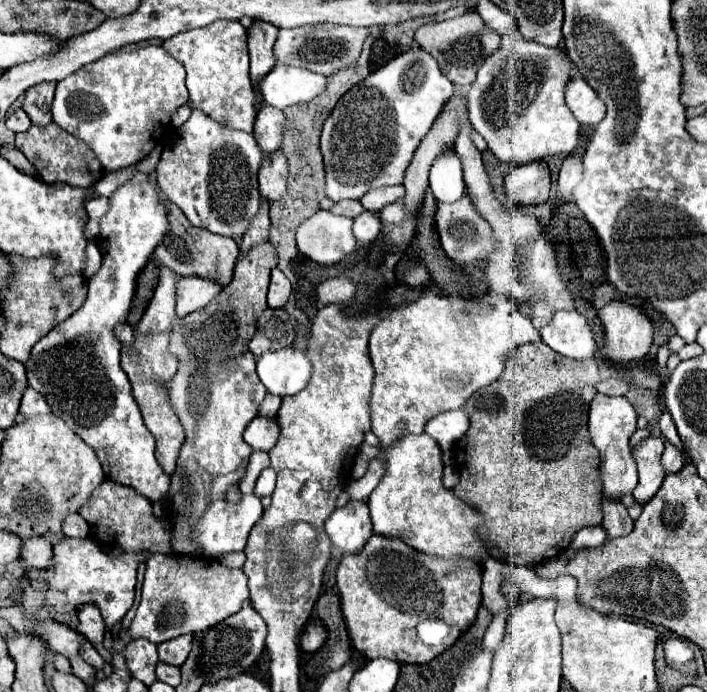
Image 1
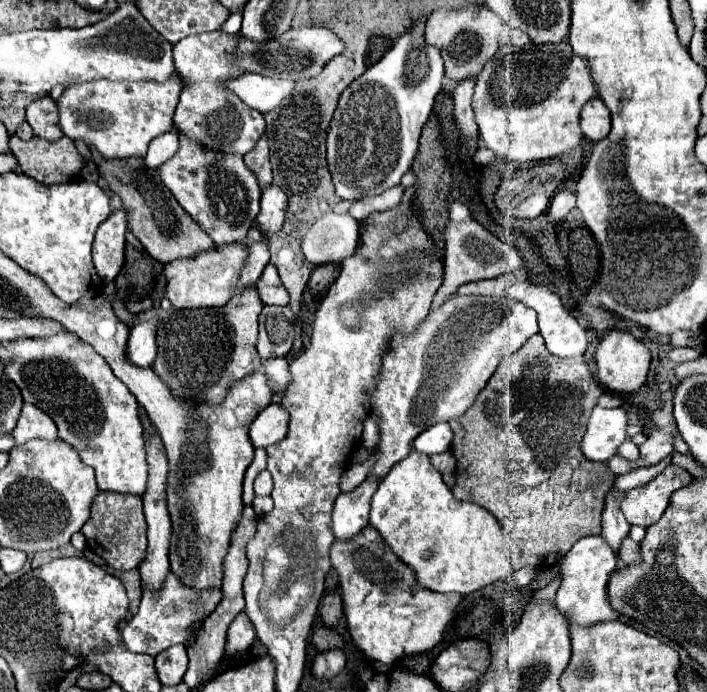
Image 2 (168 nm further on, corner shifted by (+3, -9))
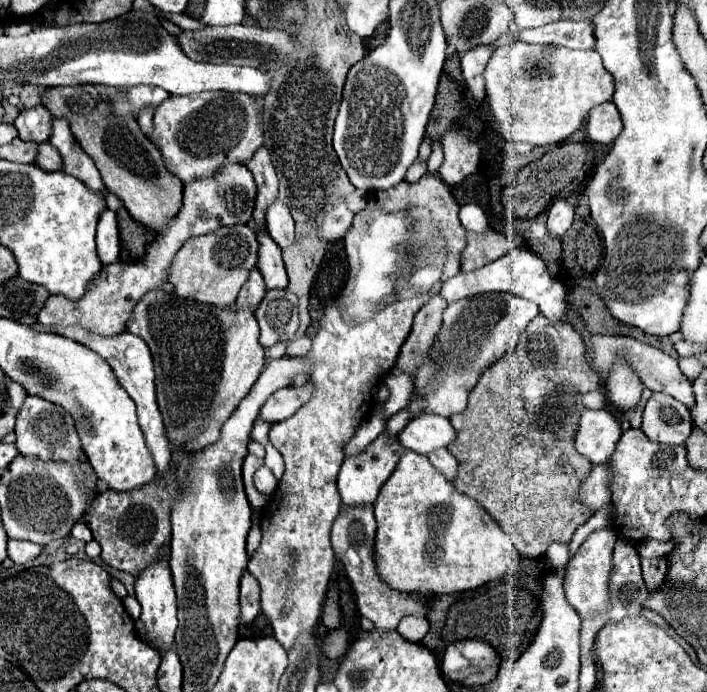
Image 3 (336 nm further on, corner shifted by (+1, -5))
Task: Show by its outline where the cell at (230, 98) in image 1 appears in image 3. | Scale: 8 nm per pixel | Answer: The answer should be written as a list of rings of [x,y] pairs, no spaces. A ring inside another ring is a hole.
[[[200,92],[192,96],[170,96],[154,112],[154,132],[156,144],[164,156],[164,164],[174,176],[182,182],[188,182],[196,176],[212,176],[224,162],[242,162],[246,164],[254,152],[262,146],[262,104],[238,92]]]

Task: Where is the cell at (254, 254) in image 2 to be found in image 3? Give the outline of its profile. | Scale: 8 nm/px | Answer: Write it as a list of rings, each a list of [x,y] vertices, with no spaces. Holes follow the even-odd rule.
[[[252,268],[248,282],[244,284],[244,288],[238,294],[236,306],[256,308],[260,304],[260,300],[264,298],[264,294],[266,294],[266,286],[264,286],[264,280],[262,280],[262,274],[260,274],[258,268]]]

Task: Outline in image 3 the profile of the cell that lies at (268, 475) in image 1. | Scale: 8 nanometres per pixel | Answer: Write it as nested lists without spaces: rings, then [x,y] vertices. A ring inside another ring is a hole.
[[[262,466],[262,468],[256,470],[256,474],[254,474],[254,486],[262,494],[272,494],[276,490],[276,478],[274,478],[274,474],[272,474],[272,470],[268,466]]]

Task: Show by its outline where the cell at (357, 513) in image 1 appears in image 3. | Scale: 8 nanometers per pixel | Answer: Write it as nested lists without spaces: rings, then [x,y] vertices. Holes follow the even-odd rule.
[[[380,434],[360,456],[346,458],[342,468],[340,468],[340,474],[338,474],[338,492],[340,492],[340,498],[342,498],[342,506],[352,508],[352,506],[374,504],[382,484],[394,472],[396,462],[398,462],[402,452],[404,452],[404,446],[396,438],[388,438],[386,434]]]

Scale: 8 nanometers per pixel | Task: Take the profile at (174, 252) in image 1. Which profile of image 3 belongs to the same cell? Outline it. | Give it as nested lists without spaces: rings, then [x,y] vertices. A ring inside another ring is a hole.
[[[98,84],[60,86],[46,90],[42,94],[42,104],[52,116],[66,118],[70,122],[74,138],[94,160],[106,188],[122,198],[130,216],[138,224],[160,234],[182,208],[182,182],[172,172],[168,172],[160,150],[146,136],[142,140],[142,132],[134,118],[122,120],[112,116],[112,110],[106,102],[112,92],[116,90]]]

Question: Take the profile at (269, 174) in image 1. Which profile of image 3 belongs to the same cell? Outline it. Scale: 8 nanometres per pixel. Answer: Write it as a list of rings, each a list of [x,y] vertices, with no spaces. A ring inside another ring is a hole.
[[[274,200],[274,204],[268,206],[266,230],[280,248],[288,248],[294,242],[294,220],[290,208],[282,204],[282,200]]]

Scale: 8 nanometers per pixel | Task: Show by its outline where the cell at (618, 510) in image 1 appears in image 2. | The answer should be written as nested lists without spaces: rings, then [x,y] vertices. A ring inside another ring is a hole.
[[[628,536],[624,542],[622,542],[622,566],[630,566],[630,564],[640,564],[642,562],[642,556],[640,556],[640,546]]]

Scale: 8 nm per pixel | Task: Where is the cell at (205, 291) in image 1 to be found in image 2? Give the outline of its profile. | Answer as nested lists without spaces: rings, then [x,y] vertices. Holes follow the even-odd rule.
[[[232,242],[226,246],[214,246],[212,250],[198,252],[188,260],[174,260],[164,266],[166,276],[166,298],[174,308],[206,308],[224,306],[236,292],[240,270],[246,262],[248,246]]]

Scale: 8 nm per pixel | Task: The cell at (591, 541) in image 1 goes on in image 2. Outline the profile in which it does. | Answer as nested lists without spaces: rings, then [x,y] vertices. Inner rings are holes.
[[[586,536],[578,540],[572,550],[560,560],[562,584],[556,592],[556,606],[578,626],[594,626],[600,622],[616,620],[618,612],[608,600],[608,578],[616,570],[616,556],[602,536]]]

